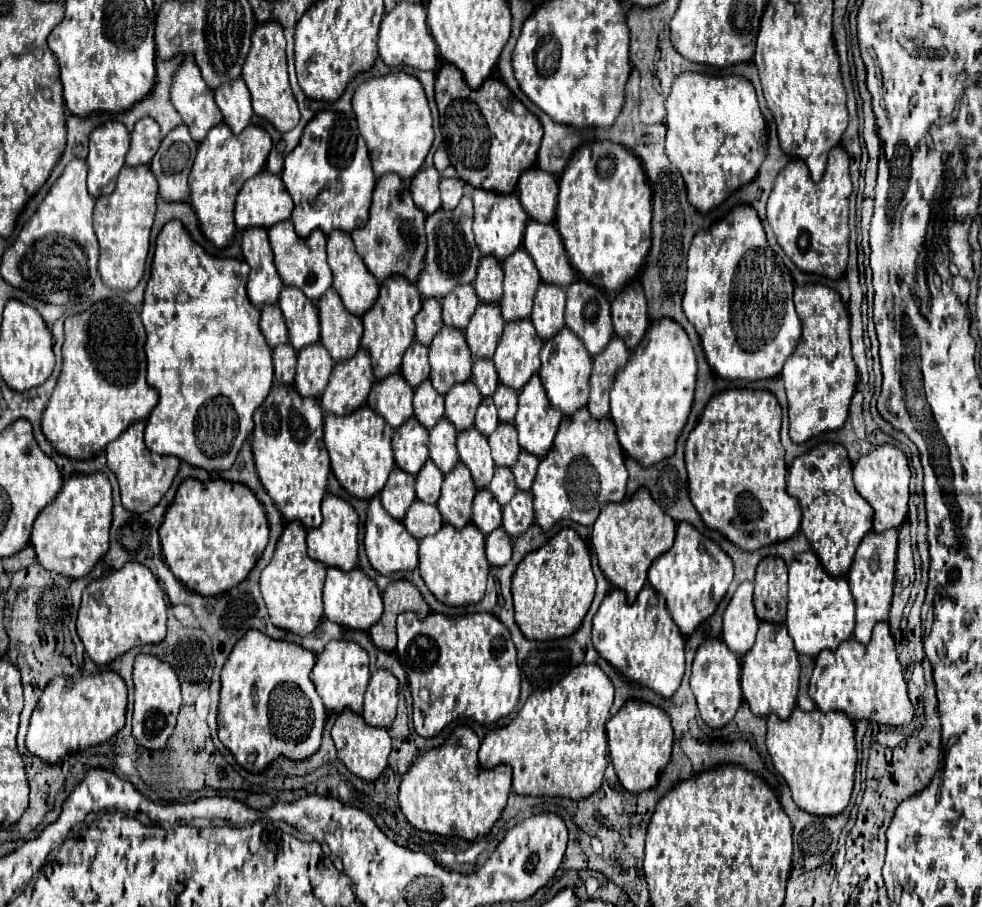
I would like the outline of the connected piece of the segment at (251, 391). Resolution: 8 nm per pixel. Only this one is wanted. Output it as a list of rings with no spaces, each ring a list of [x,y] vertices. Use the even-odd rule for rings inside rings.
[[[169,221],[159,237],[157,237],[157,247],[153,255],[153,265],[151,265],[151,279],[145,289],[145,299],[143,299],[143,311],[141,311],[141,321],[147,339],[145,343],[145,354],[147,358],[146,380],[153,389],[159,393],[159,403],[151,411],[147,419],[147,429],[145,429],[145,445],[149,451],[159,453],[159,455],[175,455],[183,461],[187,461],[193,467],[201,467],[205,471],[225,471],[233,465],[245,437],[253,431],[253,411],[263,403],[267,397],[271,385],[273,385],[273,361],[271,361],[271,347],[265,341],[265,335],[259,329],[259,309],[249,301],[247,297],[247,281],[249,281],[249,265],[245,261],[237,261],[234,258],[216,258],[209,255],[199,243],[193,241],[193,237],[187,233],[181,221]]]

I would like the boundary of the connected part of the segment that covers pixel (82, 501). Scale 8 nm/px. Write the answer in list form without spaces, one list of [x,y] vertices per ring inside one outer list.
[[[103,473],[71,475],[63,483],[57,499],[35,519],[31,545],[35,547],[37,561],[53,573],[71,579],[85,577],[109,549],[111,509],[111,485]]]

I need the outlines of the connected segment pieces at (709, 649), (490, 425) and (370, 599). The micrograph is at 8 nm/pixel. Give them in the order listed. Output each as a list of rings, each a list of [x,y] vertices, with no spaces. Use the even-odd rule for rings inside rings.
[[[707,639],[695,651],[691,689],[693,689],[703,721],[713,729],[725,727],[735,717],[739,705],[743,703],[741,685],[739,685],[739,669],[741,669],[739,657],[721,639]]]
[[[483,397],[479,409],[477,409],[477,417],[475,417],[475,427],[489,437],[493,433],[493,429],[499,425],[499,415],[497,415],[497,407],[493,403],[493,397]]]
[[[327,567],[327,581],[323,587],[323,603],[325,603],[325,617],[329,621],[339,623],[349,629],[367,631],[383,615],[383,599],[377,589],[377,583],[369,575],[365,575],[365,571],[361,571],[359,567],[355,567],[351,571]]]

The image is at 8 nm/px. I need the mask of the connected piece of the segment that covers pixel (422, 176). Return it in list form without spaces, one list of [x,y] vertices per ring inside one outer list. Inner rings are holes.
[[[425,167],[421,169],[413,181],[411,181],[411,197],[415,201],[415,205],[429,213],[435,213],[437,209],[441,209],[441,201],[439,201],[439,171],[435,167]]]

